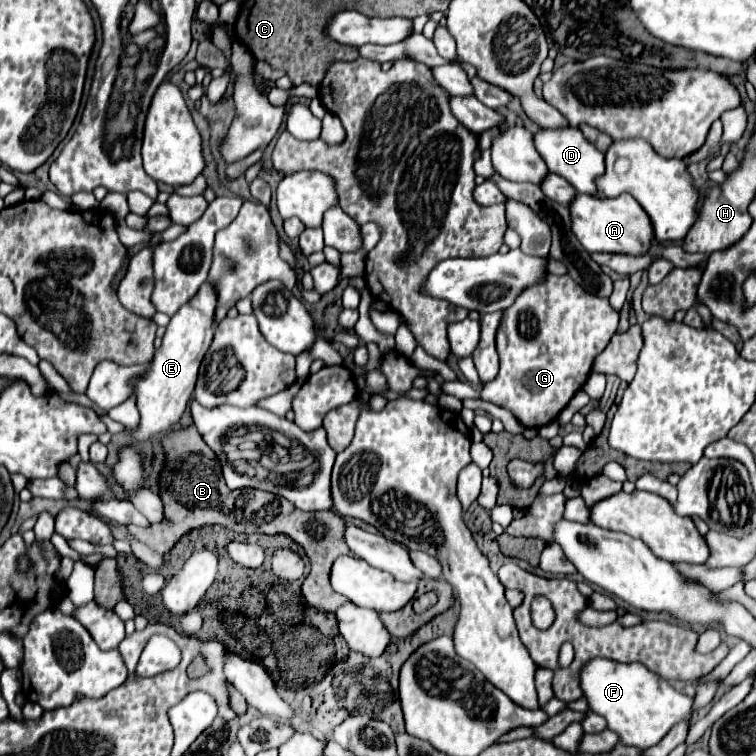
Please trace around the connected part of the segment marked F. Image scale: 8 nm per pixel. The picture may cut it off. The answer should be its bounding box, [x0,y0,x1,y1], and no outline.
[579,657,691,749]

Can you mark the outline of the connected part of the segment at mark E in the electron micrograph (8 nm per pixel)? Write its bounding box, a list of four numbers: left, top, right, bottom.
[125,283,215,445]

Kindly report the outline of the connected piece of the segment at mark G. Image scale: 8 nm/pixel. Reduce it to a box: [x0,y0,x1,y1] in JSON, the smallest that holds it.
[481,275,619,429]

